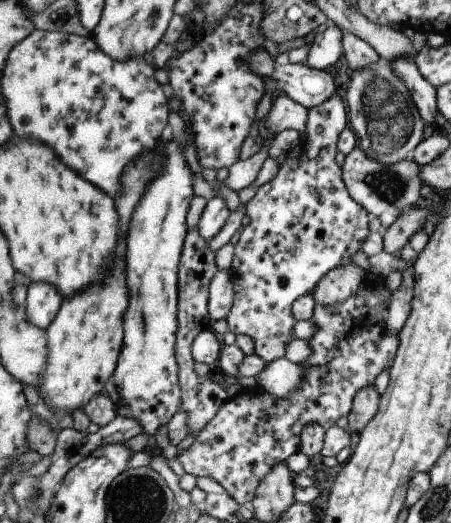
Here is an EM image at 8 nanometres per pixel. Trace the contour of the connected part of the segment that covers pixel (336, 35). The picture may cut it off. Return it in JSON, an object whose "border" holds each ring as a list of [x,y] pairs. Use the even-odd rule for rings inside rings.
{"border":[[[336,23],[319,30],[310,44],[307,66],[312,69],[334,67],[342,59],[342,54],[345,55],[343,34],[344,31]]]}

